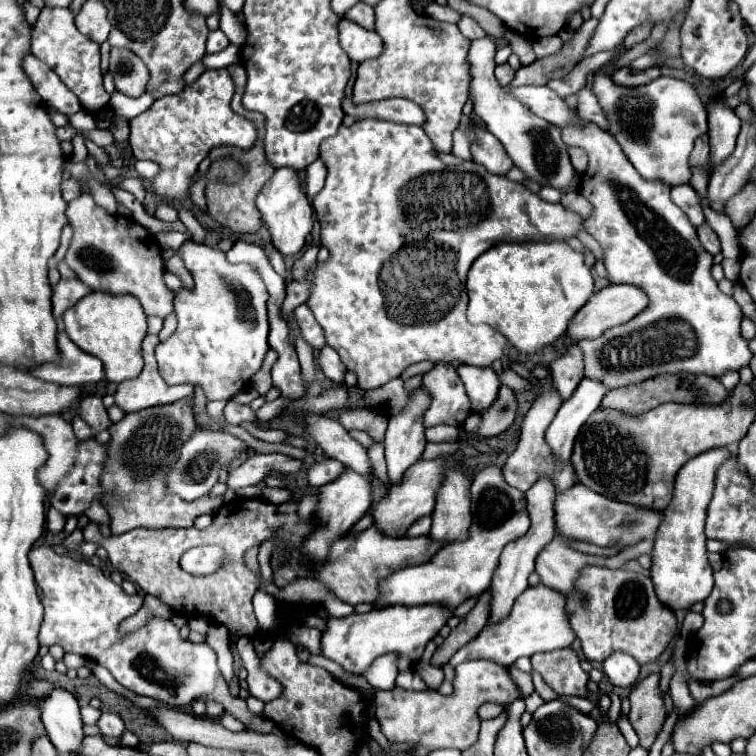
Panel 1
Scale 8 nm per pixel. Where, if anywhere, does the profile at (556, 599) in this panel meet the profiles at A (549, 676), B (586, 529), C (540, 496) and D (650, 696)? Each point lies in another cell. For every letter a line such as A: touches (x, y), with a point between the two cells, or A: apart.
A: touches (550, 651)
B: apart
C: touches (510, 608)
D: apart

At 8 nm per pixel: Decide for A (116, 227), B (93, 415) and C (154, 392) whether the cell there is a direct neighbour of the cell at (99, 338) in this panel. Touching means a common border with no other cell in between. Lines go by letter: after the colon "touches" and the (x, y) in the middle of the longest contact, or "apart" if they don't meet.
A: touches (124, 293)
B: apart
C: touches (143, 362)

